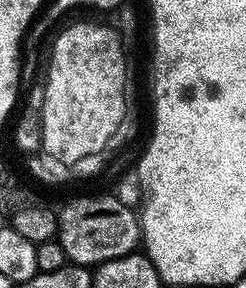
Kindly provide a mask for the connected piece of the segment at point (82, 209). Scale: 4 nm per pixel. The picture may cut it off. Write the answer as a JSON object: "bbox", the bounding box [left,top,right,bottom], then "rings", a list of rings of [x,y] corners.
{"bbox":[56,195,142,269],"rings":[[[84,195],[81,199],[72,199],[64,208],[59,208],[58,218],[56,221],[56,239],[59,240],[62,249],[65,251],[65,257],[69,264],[86,267],[89,269],[95,269],[100,266],[101,263],[106,261],[114,261],[118,257],[126,257],[127,255],[133,254],[141,246],[142,236],[140,233],[140,221],[135,210],[131,211],[126,204],[120,199],[115,199],[112,195]]]}

